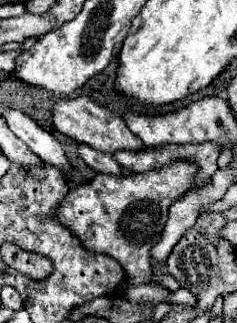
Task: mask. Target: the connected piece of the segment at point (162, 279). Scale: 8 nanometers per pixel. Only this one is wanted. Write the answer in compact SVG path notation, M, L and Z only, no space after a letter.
M152 267L152 273L154 273L154 283L160 283L160 285L168 287L170 291L178 291L180 289L180 283L172 275L158 275L156 267Z

